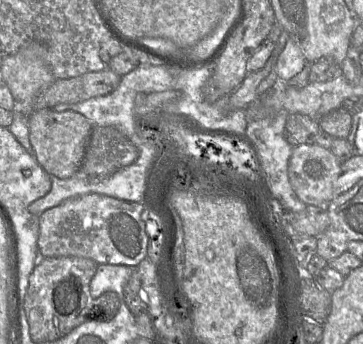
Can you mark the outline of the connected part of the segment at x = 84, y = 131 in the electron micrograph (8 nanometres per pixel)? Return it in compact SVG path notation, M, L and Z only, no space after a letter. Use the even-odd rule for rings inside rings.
M44 108L29 115L28 128L36 161L49 175L66 179L80 169L92 131L92 125L85 116L72 110L56 112Z

